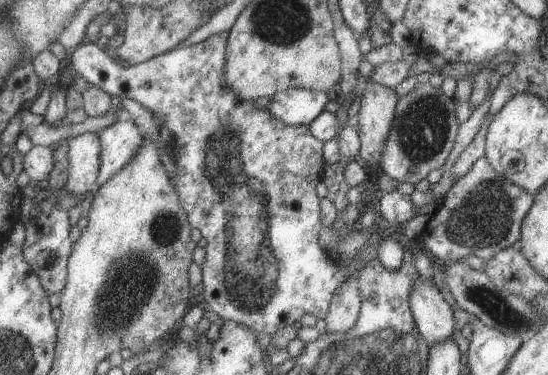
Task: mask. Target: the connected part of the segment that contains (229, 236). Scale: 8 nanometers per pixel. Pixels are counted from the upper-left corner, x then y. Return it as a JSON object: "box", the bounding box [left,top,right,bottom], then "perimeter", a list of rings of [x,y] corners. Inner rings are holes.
{"box":[71,31,347,336],"perimeter":[[[228,31],[217,33],[207,37],[201,43],[188,45],[187,47],[172,48],[166,53],[161,53],[156,57],[150,58],[148,61],[129,66],[120,66],[113,58],[107,55],[107,51],[100,43],[81,43],[71,50],[72,64],[71,71],[75,75],[79,75],[85,82],[109,93],[111,96],[119,97],[121,100],[128,98],[141,104],[147,111],[153,115],[157,124],[165,126],[171,133],[171,140],[167,144],[171,148],[171,161],[175,165],[176,176],[171,178],[171,185],[177,193],[179,205],[185,213],[185,217],[190,228],[197,229],[201,232],[201,238],[205,239],[207,245],[204,247],[205,261],[201,265],[201,287],[203,287],[203,304],[204,307],[225,321],[233,321],[241,327],[249,327],[253,329],[253,333],[263,332],[273,336],[276,331],[285,326],[291,326],[294,322],[299,321],[301,315],[313,315],[316,319],[324,319],[331,303],[331,297],[335,293],[335,289],[339,287],[339,283],[343,283],[347,279],[347,267],[342,260],[333,261],[329,255],[318,245],[318,234],[321,231],[321,223],[319,217],[320,199],[317,197],[315,187],[322,180],[322,172],[324,169],[323,142],[314,139],[313,135],[305,125],[285,125],[277,119],[273,119],[269,115],[267,109],[259,110],[255,107],[255,101],[251,99],[243,99],[233,93],[233,89],[225,87],[221,83],[223,79],[223,67],[225,65],[225,47],[227,47]]]}

